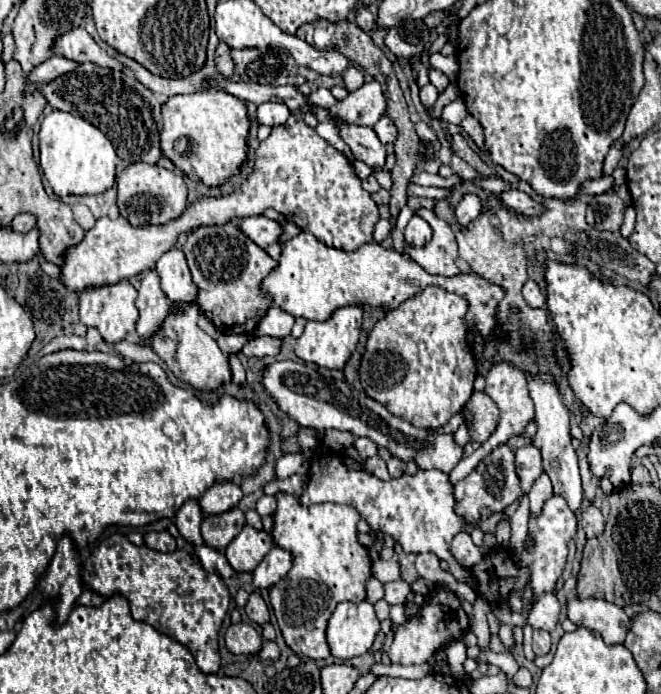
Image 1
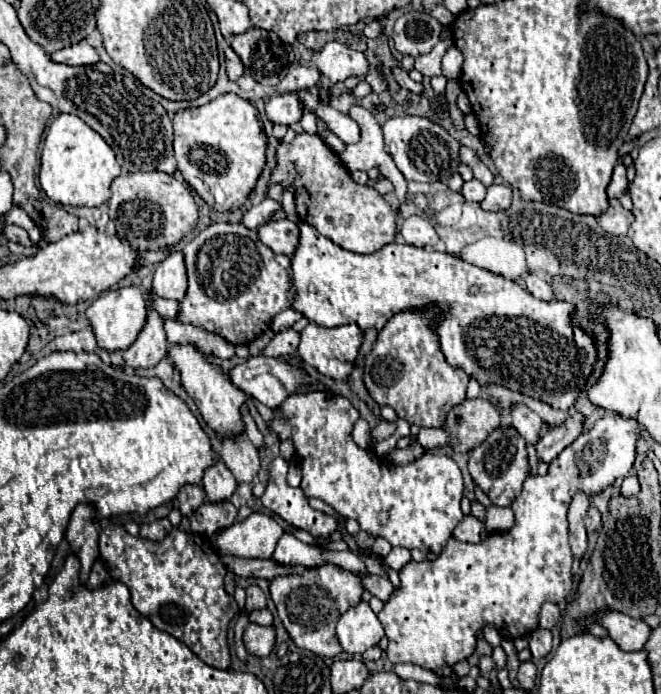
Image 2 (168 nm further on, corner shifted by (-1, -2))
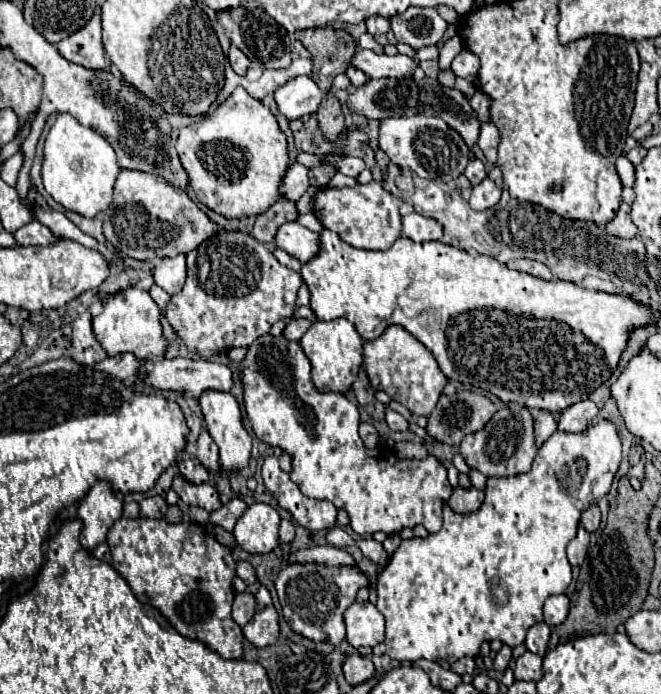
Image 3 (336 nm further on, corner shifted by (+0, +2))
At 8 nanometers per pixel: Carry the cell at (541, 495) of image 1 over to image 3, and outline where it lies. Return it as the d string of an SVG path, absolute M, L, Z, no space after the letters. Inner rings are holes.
M540 411L534 415L534 435L536 447L542 447L544 441L556 431L556 419L548 411Z

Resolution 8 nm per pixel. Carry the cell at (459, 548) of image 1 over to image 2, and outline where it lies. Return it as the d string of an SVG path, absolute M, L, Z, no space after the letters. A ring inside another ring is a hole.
M465 515L461 525L457 525L453 529L453 537L457 537L459 541L465 541L465 543L477 543L477 541L485 539L485 535L487 535L485 525L475 515Z

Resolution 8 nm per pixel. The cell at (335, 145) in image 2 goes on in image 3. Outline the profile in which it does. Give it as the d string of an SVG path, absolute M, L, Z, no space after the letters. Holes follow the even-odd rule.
M296 77L290 79L286 85L278 87L274 91L274 99L278 105L278 111L290 121L290 119L300 119L302 115L312 115L316 113L320 101L322 101L322 91L310 77Z

